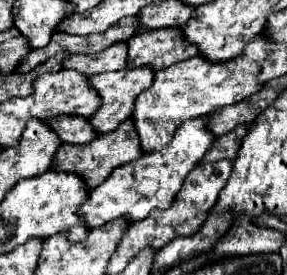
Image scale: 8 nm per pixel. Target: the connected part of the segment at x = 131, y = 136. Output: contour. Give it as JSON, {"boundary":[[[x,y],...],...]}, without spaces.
{"boundary":[[[124,120],[114,132],[110,134],[98,134],[90,144],[80,144],[80,146],[72,146],[72,144],[62,144],[50,164],[50,170],[54,172],[68,172],[68,174],[76,174],[84,180],[86,188],[92,190],[96,186],[100,186],[114,168],[124,166],[132,160],[138,160],[142,156],[140,150],[140,142],[138,142],[138,134],[132,126],[132,120]]]}

